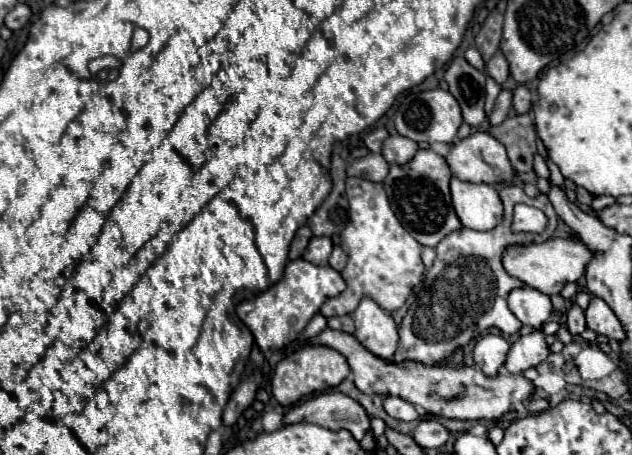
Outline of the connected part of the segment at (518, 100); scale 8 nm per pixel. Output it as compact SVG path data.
M519 85L515 91L513 91L513 109L515 113L529 113L531 109L531 93L525 85Z

